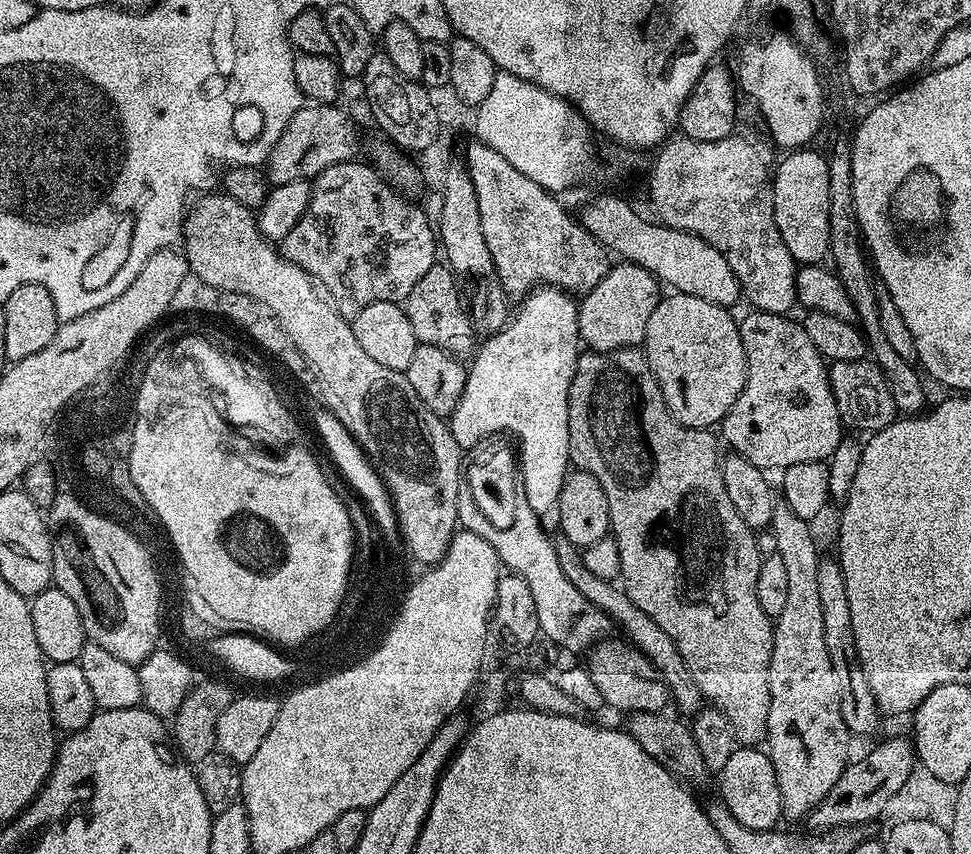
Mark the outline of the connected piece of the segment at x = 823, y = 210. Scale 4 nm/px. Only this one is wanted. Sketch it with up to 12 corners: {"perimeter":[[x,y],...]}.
{"perimeter":[[792,150],[771,177],[774,222],[797,265],[830,246],[827,155]]}

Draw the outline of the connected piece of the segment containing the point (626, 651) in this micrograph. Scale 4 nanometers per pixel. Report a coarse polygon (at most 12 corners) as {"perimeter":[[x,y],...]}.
{"perimeter":[[621,639],[586,653],[605,705],[623,714],[669,707],[666,682]]}

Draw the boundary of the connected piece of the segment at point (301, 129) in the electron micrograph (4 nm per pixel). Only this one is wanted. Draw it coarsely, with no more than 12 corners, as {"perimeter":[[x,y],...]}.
{"perimeter":[[305,103],[266,161],[275,186],[357,159],[356,124]]}

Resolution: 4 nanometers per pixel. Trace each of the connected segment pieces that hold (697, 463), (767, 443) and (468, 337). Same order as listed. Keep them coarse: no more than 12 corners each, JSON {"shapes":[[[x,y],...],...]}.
{"shapes":[[[639,347],[581,351],[569,461],[737,745],[768,739],[762,551]],[[739,321],[746,382],[722,429],[783,470],[842,439],[828,364],[803,323]],[[437,262],[402,302],[417,344],[461,362],[478,333],[451,268]]]}

